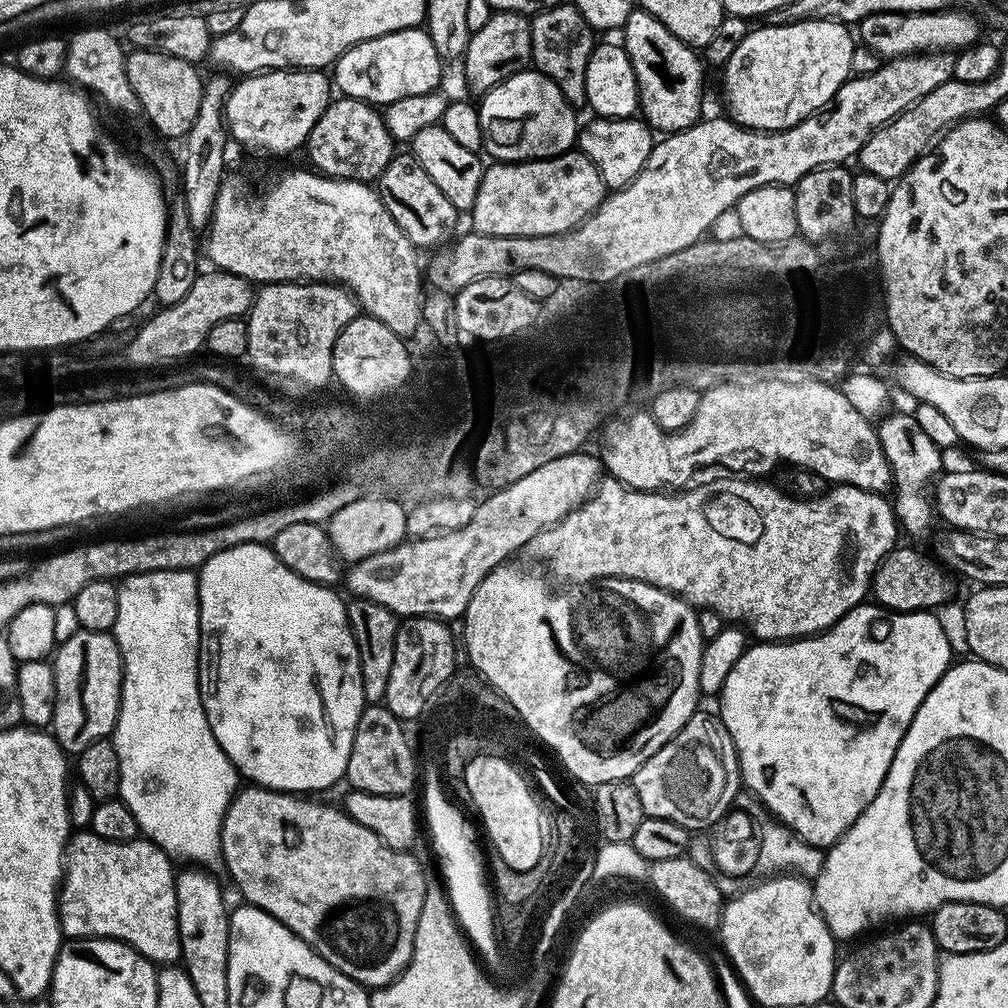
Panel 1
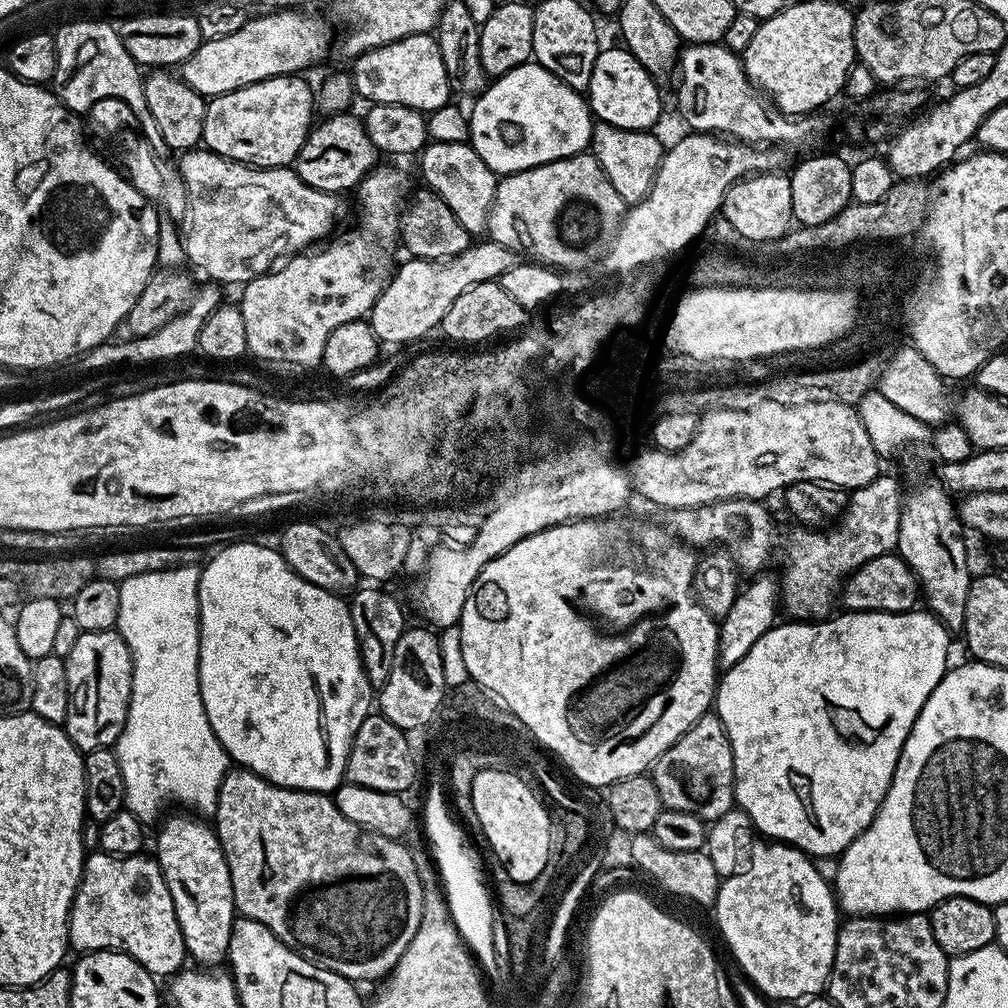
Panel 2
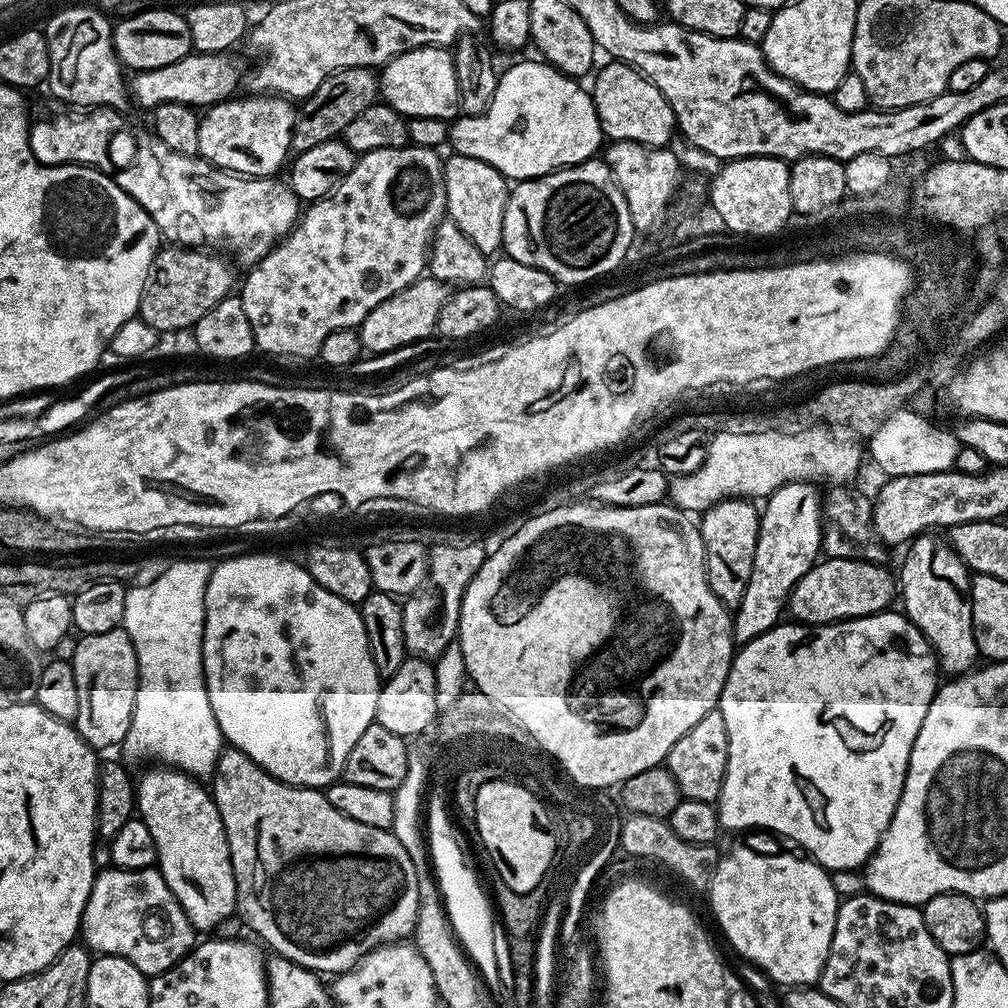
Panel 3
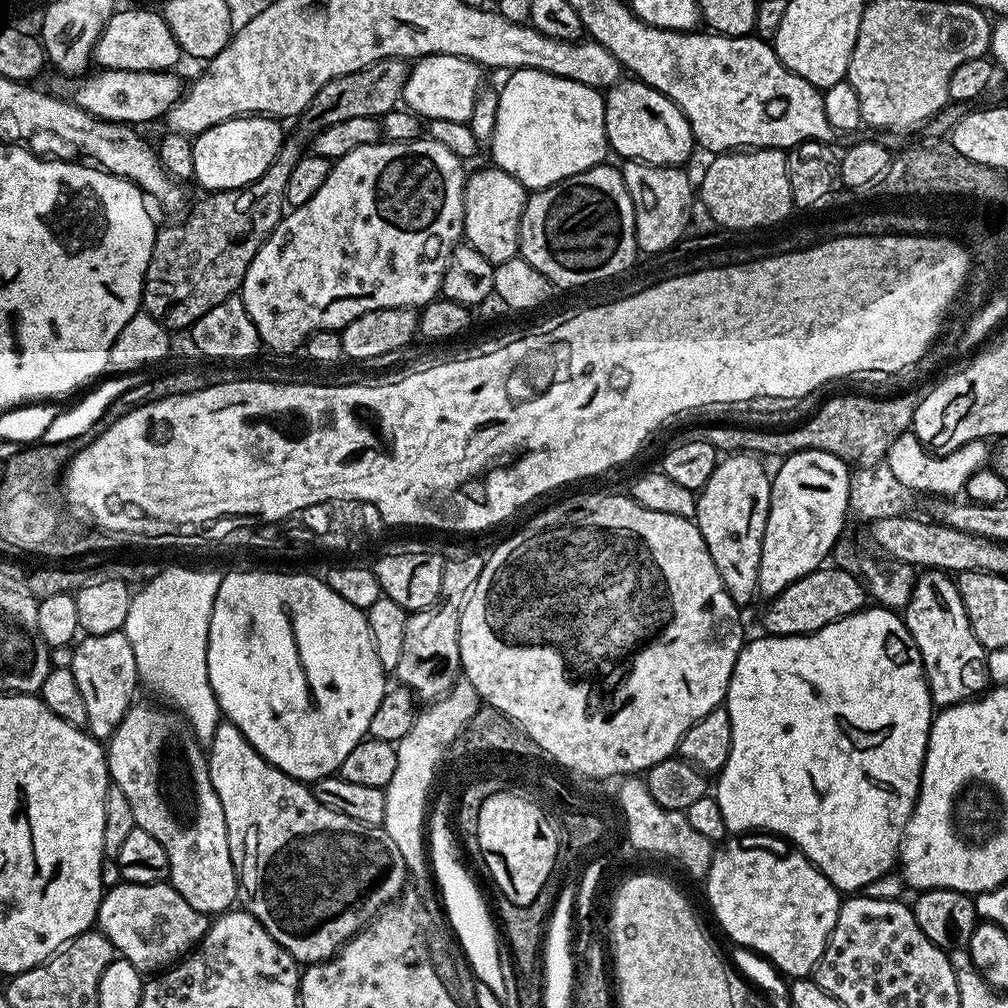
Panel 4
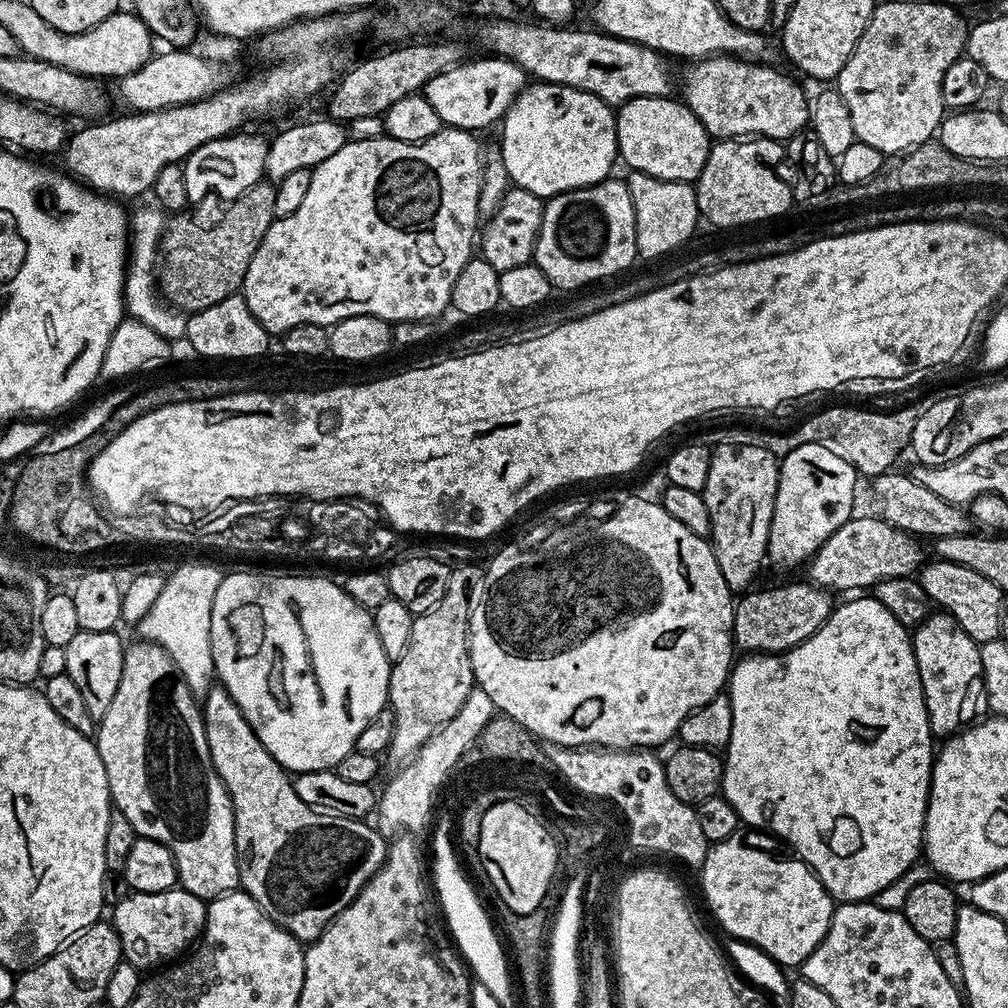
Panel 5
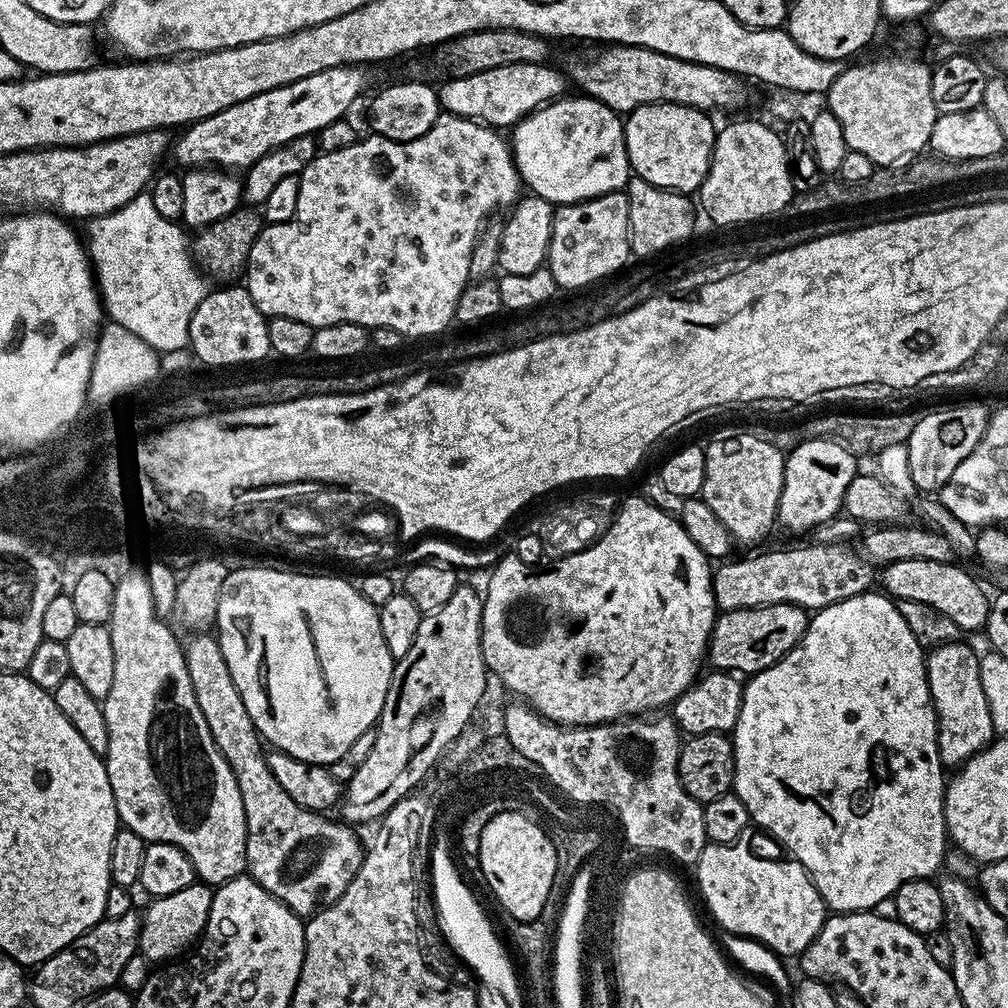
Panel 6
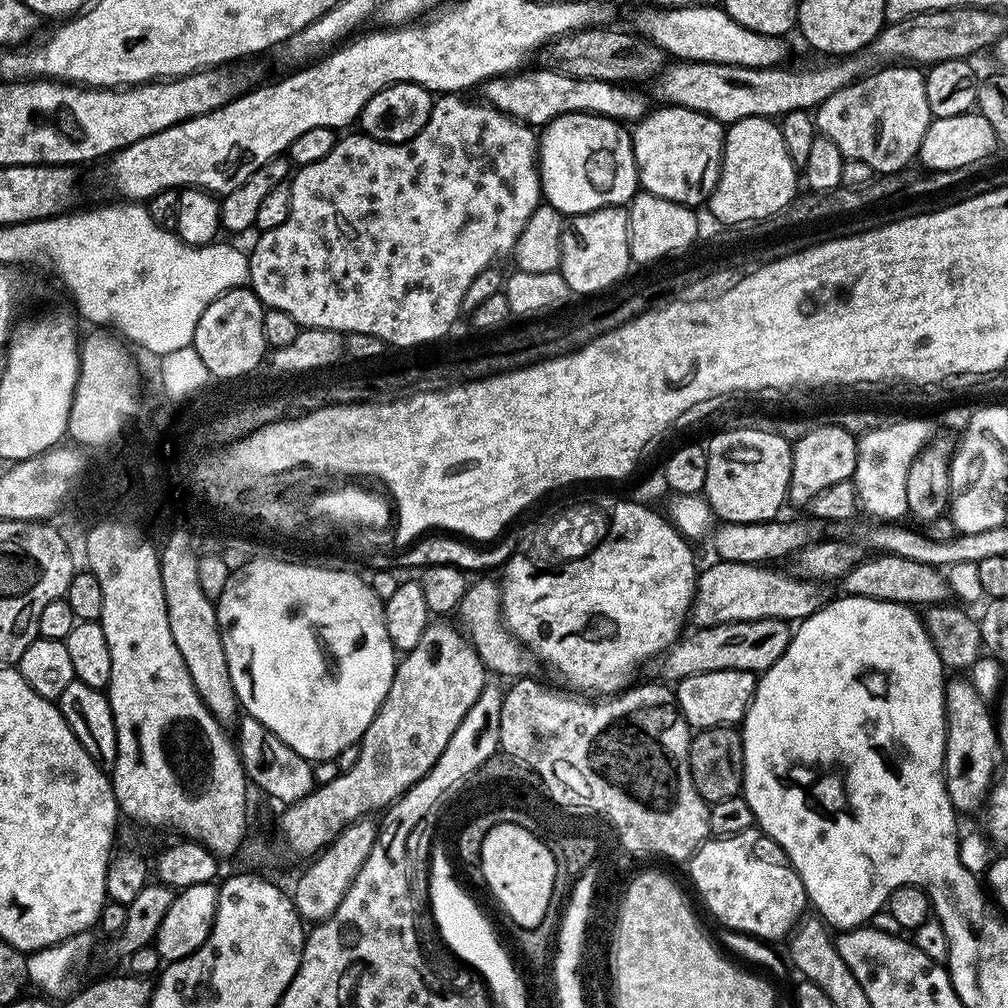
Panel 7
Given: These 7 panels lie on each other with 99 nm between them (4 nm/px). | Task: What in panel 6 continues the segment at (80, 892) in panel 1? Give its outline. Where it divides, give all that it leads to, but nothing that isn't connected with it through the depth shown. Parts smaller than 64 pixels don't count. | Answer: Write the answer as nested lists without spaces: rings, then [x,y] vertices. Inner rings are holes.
[[[197,882],[186,886],[186,890],[178,890],[178,894],[155,897],[149,903],[152,905],[142,912],[139,955],[145,956],[149,962],[172,962],[187,953],[204,934],[212,905],[212,893],[213,889],[209,885]]]

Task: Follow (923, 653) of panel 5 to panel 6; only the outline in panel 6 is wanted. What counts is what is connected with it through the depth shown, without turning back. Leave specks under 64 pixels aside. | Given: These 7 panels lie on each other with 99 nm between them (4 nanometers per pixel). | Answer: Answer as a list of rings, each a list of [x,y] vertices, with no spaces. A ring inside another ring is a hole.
[[[960,643],[940,644],[927,653],[924,661],[930,698],[936,711],[938,754],[948,770],[959,768],[994,739],[990,706],[979,677],[980,656],[970,645]]]

